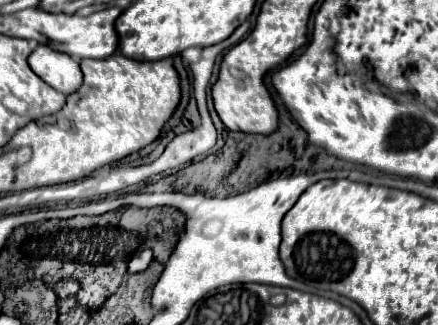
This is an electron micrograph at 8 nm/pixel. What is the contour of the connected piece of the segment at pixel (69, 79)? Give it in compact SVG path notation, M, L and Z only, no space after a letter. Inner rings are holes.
M38 45L30 55L30 67L50 87L64 95L78 91L82 85L82 71L78 61L66 55L58 55L58 51L50 51L50 47Z

